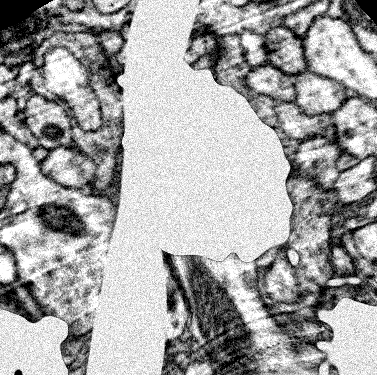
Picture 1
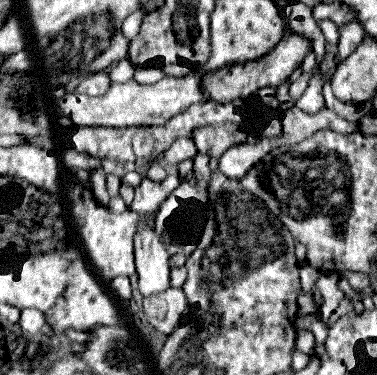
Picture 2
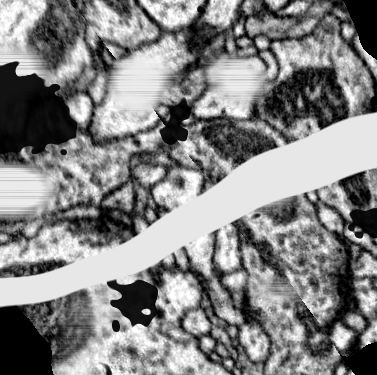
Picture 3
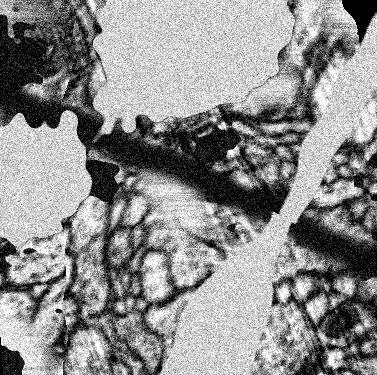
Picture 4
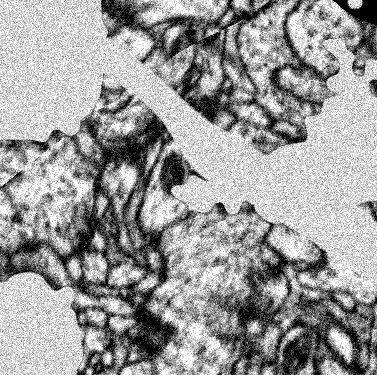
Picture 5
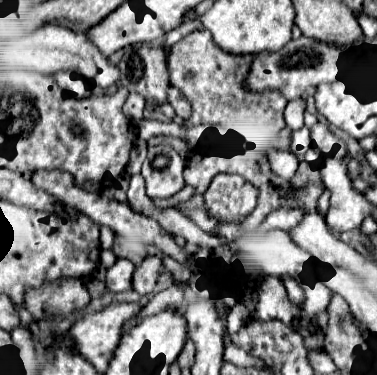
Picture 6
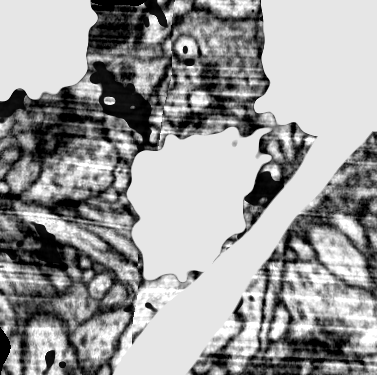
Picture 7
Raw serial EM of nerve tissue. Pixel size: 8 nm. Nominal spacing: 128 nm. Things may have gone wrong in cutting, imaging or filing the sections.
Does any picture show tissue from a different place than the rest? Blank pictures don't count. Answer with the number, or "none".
1

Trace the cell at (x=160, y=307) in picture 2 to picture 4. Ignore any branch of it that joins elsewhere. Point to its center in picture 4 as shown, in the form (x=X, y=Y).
(x=341, y=191)

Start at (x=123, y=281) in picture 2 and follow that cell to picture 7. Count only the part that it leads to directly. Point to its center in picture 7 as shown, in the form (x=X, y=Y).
(x=101, y=285)

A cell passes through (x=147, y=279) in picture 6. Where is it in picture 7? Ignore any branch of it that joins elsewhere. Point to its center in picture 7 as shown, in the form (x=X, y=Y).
(x=116, y=297)

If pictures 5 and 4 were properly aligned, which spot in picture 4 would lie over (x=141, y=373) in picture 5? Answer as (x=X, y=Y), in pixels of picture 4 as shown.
(x=347, y=217)

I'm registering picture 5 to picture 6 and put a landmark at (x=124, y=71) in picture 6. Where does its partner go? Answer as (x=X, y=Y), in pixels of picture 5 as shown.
(x=171, y=41)

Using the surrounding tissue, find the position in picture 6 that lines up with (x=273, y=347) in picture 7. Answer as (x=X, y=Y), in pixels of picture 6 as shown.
(x=246, y=348)

